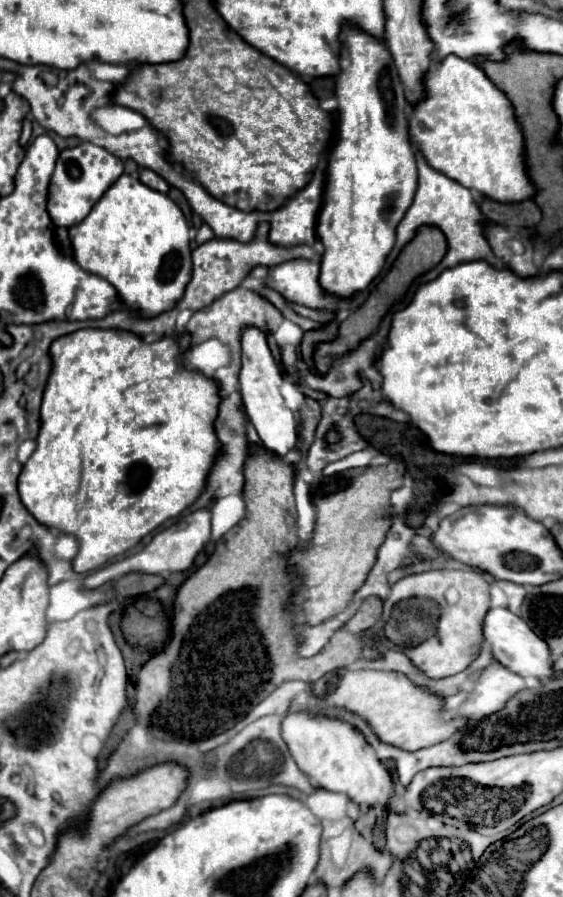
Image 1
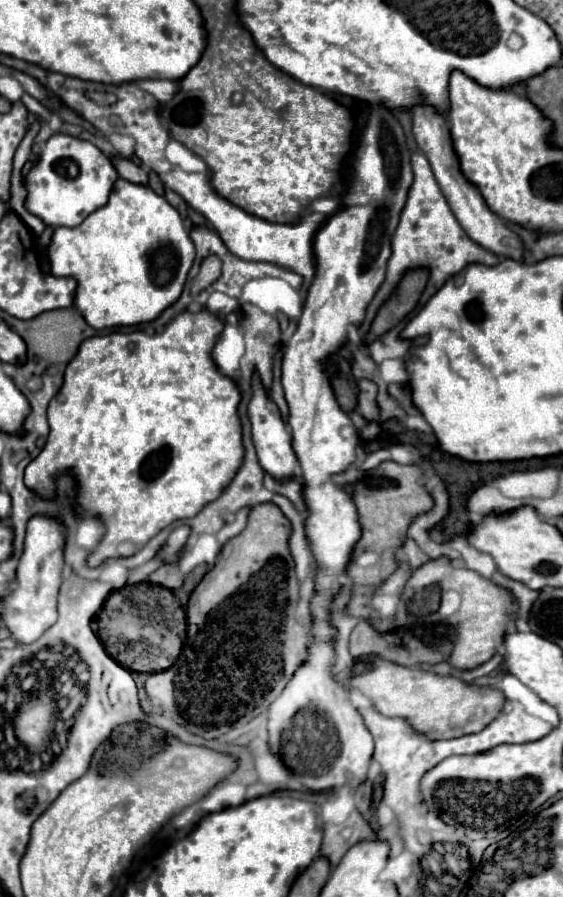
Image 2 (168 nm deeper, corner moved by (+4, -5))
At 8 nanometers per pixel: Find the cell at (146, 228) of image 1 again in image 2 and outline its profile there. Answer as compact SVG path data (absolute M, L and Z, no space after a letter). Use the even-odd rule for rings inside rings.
M119 177L107 205L93 211L77 227L57 227L53 231L47 247L47 259L49 273L53 277L73 277L77 281L73 305L85 321L93 329L107 329L153 321L163 309L177 301L195 259L195 245L183 227L181 215L167 203L165 197L157 195L147 185L137 185Z

